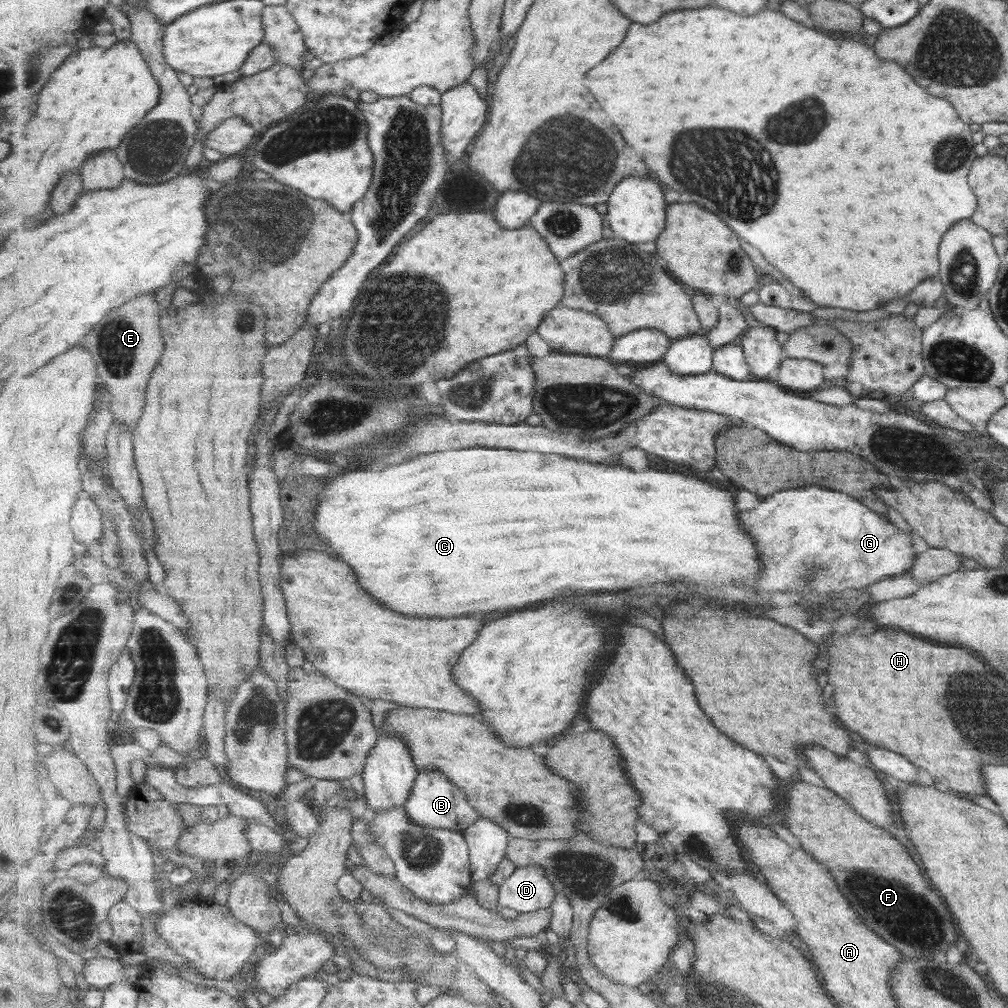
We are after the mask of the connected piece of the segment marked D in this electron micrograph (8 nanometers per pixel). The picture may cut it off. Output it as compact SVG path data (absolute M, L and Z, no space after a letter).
M538 864L517 867L500 886L498 904L517 912L535 912L550 908L558 892Z

